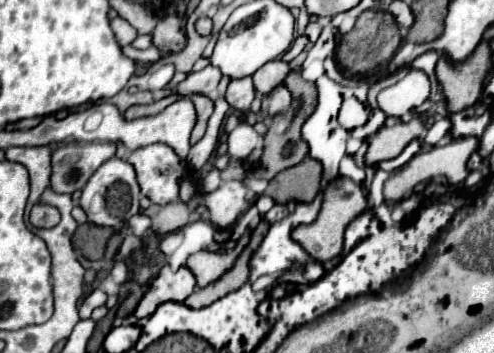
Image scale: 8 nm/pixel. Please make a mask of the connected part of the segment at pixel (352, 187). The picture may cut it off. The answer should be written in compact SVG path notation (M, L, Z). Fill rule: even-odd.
M341 177L339 179L339 187L333 183L325 189L325 199L323 199L323 207L321 207L321 213L319 217L311 223L311 225L299 225L293 229L291 237L293 241L297 241L313 259L317 261L329 261L329 259L335 259L337 255L341 255L343 251L343 235L345 235L345 229L347 225L357 219L363 211L367 209L367 197L363 195L361 187L351 181L351 179L345 179Z

